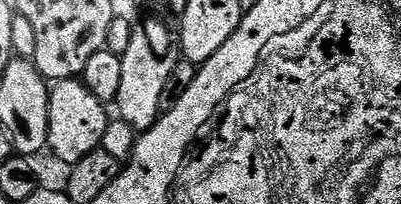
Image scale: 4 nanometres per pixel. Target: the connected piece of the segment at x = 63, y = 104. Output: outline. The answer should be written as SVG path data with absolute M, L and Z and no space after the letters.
M83 80L58 81L51 86L48 94L48 149L60 161L65 161L65 166L71 167L78 163L78 159L86 159L90 151L100 148L102 135L106 135L106 127L110 120L105 102L99 101L84 85Z

